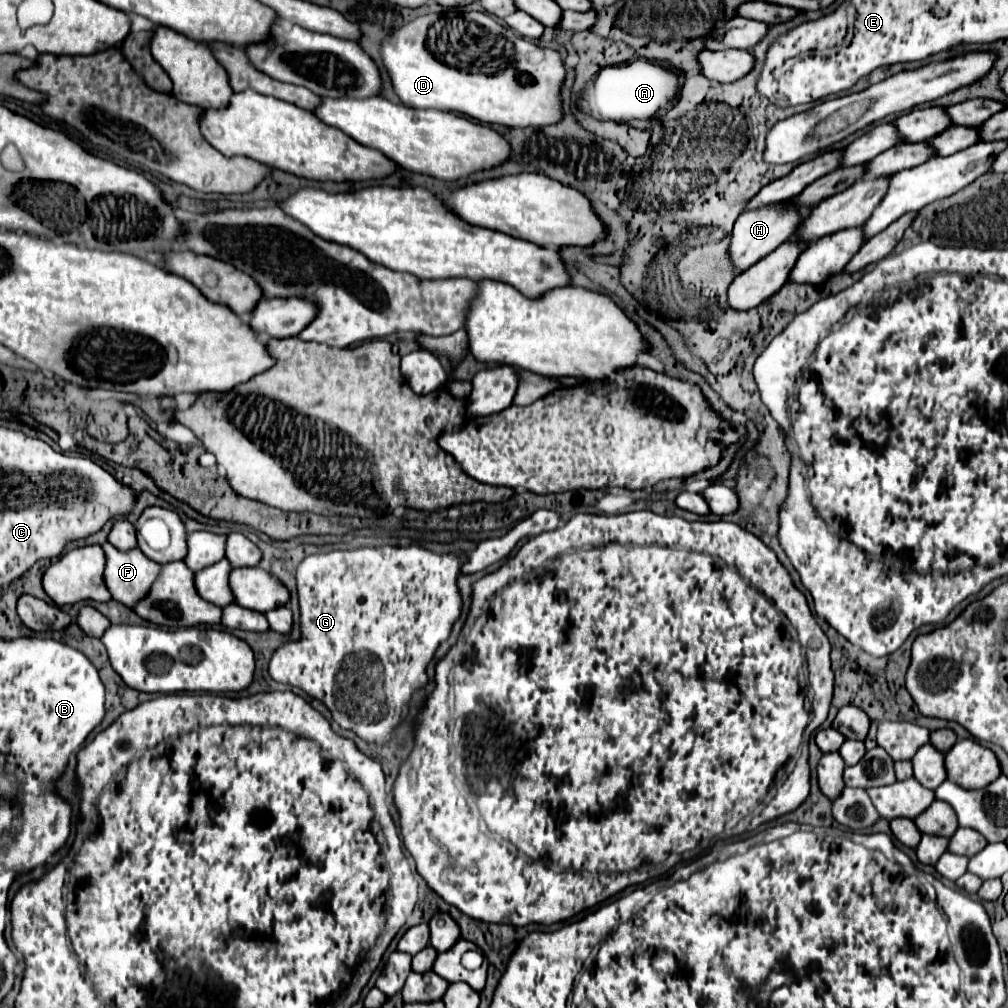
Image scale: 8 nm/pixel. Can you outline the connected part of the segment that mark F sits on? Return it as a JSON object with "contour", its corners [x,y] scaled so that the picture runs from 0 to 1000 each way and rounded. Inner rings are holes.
{"contour":[[[109,538],[101,540],[101,544],[105,548],[103,575],[111,593],[127,603],[133,603],[143,591],[147,591],[161,562],[143,554],[137,544],[119,548]]]}

